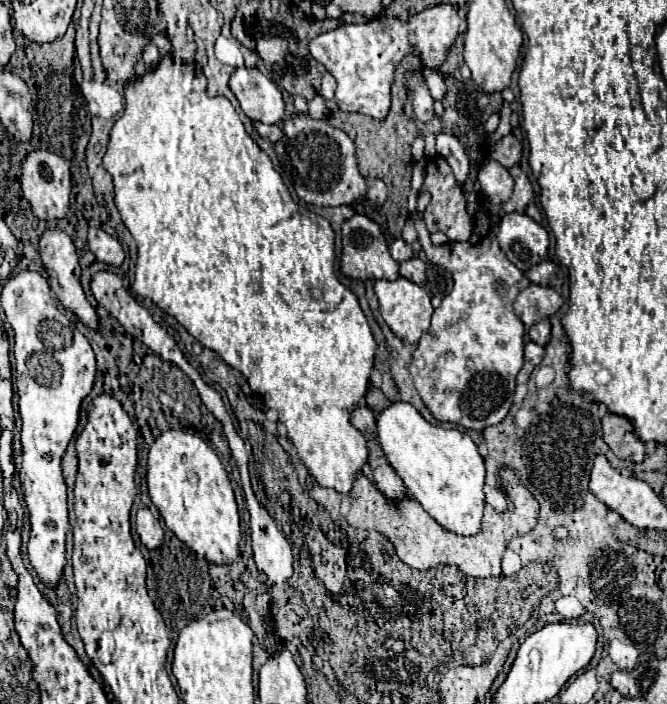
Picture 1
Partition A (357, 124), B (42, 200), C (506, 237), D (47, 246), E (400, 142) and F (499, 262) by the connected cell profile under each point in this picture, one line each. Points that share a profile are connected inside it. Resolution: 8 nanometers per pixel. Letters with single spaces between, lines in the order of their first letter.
A E
B
C
D
F

